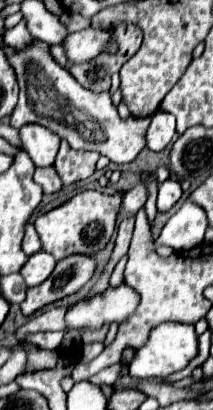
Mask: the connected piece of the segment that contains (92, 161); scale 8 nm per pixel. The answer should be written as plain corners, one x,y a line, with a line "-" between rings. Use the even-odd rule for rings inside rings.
60,142
60,150
56,156
56,170
60,172
60,178
64,184
84,180
88,178
98,162
100,154
98,152
84,152
84,150
74,150
70,148
68,142

